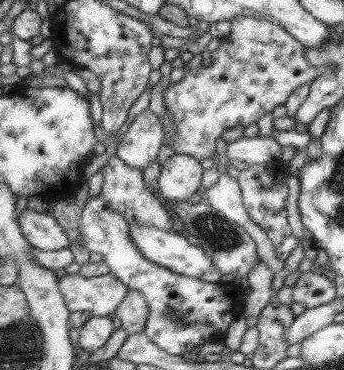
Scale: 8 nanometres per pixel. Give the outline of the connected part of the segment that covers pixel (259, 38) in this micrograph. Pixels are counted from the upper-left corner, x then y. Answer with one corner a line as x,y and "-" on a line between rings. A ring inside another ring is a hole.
235,16
229,23
229,33
223,37
219,47
210,53
206,65
201,63
200,54
193,55
193,58
185,63
182,78
178,82
170,82
162,91
163,104
174,124
173,133
166,131
165,137
175,154
185,154
197,161
206,157
211,159
215,152
215,139
221,137
225,129
237,125
245,128
255,123
261,115
283,104
295,88
309,85
319,74
319,69
309,65
305,59
304,47
281,26
249,16

